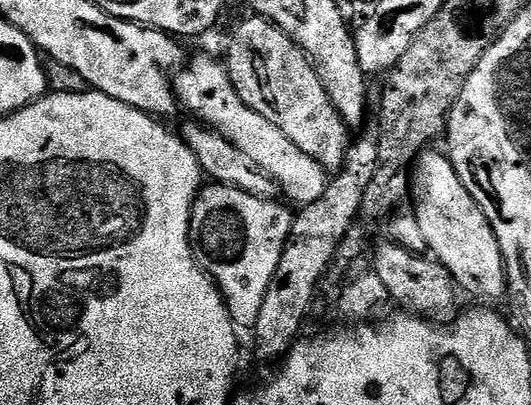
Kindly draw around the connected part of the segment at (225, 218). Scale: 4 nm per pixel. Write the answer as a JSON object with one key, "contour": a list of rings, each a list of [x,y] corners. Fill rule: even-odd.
{"contour":[[[208,184],[196,196],[196,203],[192,205],[192,233],[190,235],[198,261],[209,278],[215,282],[232,321],[237,327],[255,327],[258,316],[262,312],[262,302],[270,288],[270,280],[282,260],[284,246],[288,237],[292,235],[294,221],[293,211],[288,211],[287,205],[279,206],[276,200],[262,200],[258,196],[250,196],[250,192],[242,192],[233,186]]]}

